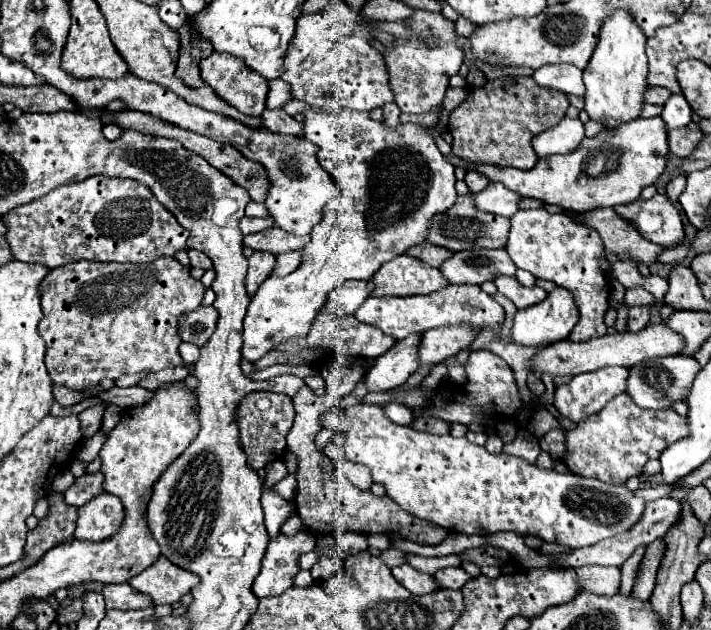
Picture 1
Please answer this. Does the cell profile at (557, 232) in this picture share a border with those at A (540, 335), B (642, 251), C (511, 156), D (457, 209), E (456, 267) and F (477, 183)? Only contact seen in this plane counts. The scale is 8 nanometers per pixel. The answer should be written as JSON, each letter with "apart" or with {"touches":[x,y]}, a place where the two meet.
{"A":{"touches":[575,306]},"B":{"touches":[597,232]},"C":"apart","D":{"touches":[508,232]},"E":{"touches":[511,258]},"F":"apart"}

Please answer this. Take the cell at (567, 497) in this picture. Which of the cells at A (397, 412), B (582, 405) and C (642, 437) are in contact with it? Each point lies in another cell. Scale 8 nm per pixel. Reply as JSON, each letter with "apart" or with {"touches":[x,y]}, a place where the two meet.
{"A":{"touches":[391,420]},"B":"apart","C":{"touches":[597,478]}}

